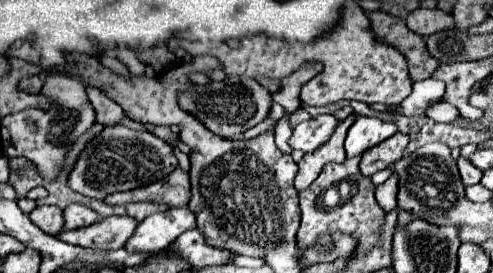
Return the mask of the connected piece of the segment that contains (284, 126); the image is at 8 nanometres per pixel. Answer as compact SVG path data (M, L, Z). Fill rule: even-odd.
M284 116L284 118L280 120L280 124L278 124L276 130L274 130L274 136L276 136L278 148L280 148L282 152L286 152L286 154L292 154L292 148L290 148L290 144L288 144L288 140L290 140L290 136L292 136L292 130L290 130L290 126L288 126L288 116Z

